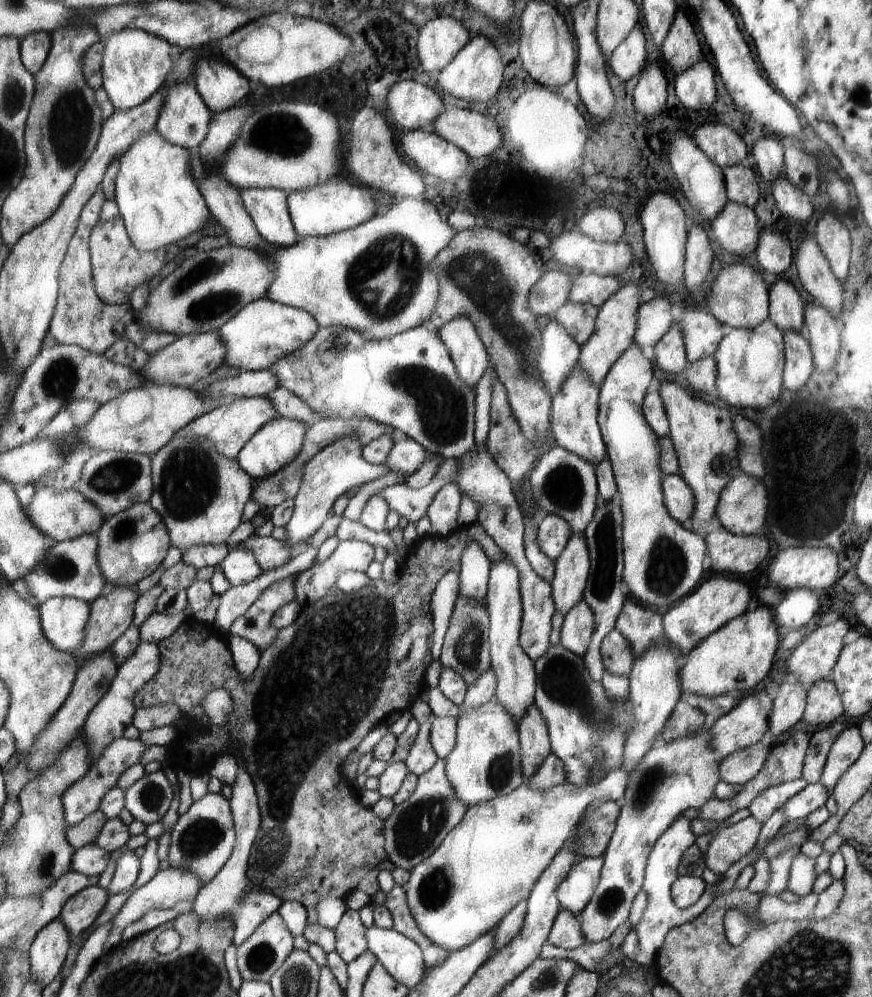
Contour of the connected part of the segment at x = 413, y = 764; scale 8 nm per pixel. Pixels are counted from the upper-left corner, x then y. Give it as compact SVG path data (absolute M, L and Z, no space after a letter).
M432 714L428 721L419 726L417 737L413 740L404 762L408 772L415 774L417 777L428 772L438 760L430 740L431 722L434 718Z

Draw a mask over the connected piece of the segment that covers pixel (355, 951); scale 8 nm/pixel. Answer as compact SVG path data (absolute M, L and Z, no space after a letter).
M347 908L336 926L336 954L346 963L352 962L367 951L366 927L358 911Z

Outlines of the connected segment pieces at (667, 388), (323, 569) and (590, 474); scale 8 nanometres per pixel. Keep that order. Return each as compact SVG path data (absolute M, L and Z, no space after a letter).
M665 380L655 385L669 417L670 432L680 475L696 495L697 513L693 514L694 530L705 534L704 524L715 515L721 494L734 476L742 472L738 437L732 424L731 413L719 404L706 404L686 392L674 381Z
M342 541L323 562L312 565L297 576L297 598L302 606L318 602L332 590L342 571L360 571L375 560L375 548L365 542Z
M554 444L537 460L528 478L538 508L550 514L560 514L571 526L572 534L582 535L586 532L597 510L596 498L599 498L594 464L565 447Z

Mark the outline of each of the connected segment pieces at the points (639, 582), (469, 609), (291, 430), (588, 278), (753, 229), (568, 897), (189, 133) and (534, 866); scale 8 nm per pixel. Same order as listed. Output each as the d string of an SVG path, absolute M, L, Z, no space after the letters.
M630 346L620 360L610 368L608 376L600 384L600 412L597 423L604 439L607 454L615 474L617 492L621 496L621 511L623 512L623 580L628 584L630 597L644 607L656 606L664 608L670 602L678 602L686 598L700 584L704 574L704 558L706 544L694 532L682 528L669 513L665 505L664 474L661 471L660 437L649 425L644 415L644 402L648 391L653 387L654 369L650 358L640 348Z
M459 594L441 643L441 655L438 658L441 666L458 671L467 686L477 682L492 666L492 653L489 650L489 611L485 604L480 599Z
M282 416L269 422L269 425L258 430L256 436L241 450L240 456L237 459L242 470L245 470L246 474L249 474L258 481L264 475L267 476L278 472L284 465L290 464L292 459L296 458L296 455L300 452L307 428L300 421Z
M575 272L571 280L570 300L578 304L593 304L599 310L614 296L625 279L597 275L596 273Z
M728 201L721 211L711 218L712 230L720 246L732 254L754 252L761 235L761 223L754 208Z
M603 856L580 858L578 864L568 871L564 882L559 884L556 891L561 909L578 915L586 908L600 880L602 867Z
M182 79L177 83L170 83L167 90L169 93L160 113L157 129L170 142L178 146L183 146L185 149L200 148L206 138L209 137L210 129L213 128L214 112L206 104L205 98L196 84L196 79L190 79L189 81Z
M618 767L597 783L575 787L564 782L541 791L530 787L525 781L510 794L470 805L464 820L446 836L440 848L410 871L404 889L419 929L432 942L449 952L460 950L482 934L492 931L511 908L523 898L528 898L553 858L575 836L578 823L582 822L589 806L606 801L622 801L628 782L628 771Z

